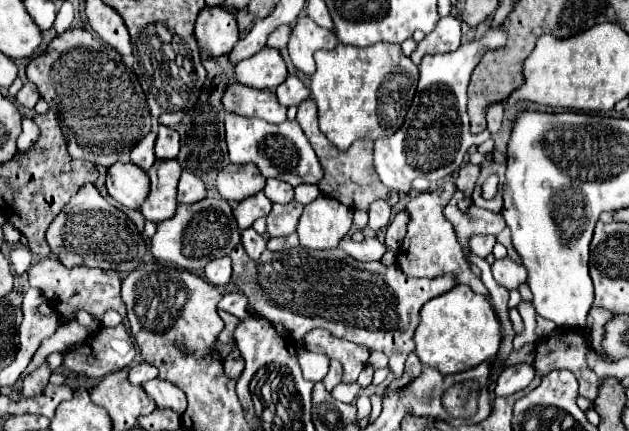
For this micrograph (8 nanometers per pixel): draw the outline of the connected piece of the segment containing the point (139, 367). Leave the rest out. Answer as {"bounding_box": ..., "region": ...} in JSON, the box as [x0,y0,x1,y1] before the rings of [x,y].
{"bounding_box":[129,361,157,385],"region":[[[139,361],[135,363],[131,369],[129,369],[129,381],[135,383],[135,385],[143,385],[145,381],[149,379],[155,379],[157,377],[157,371],[153,365],[145,363],[145,361]]]}

